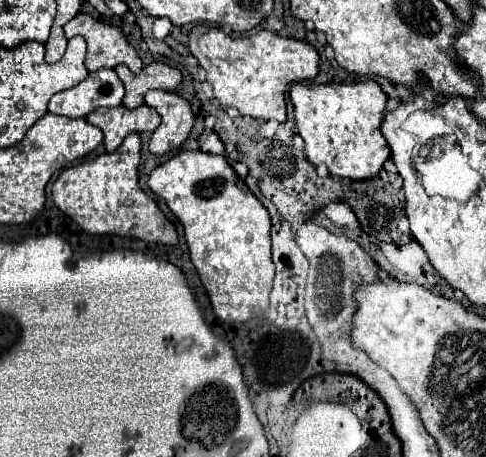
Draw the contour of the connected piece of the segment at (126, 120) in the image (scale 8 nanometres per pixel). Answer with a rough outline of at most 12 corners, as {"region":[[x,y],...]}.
{"region":[[152,106],[98,108],[86,120],[114,152],[130,132],[154,132]]}

